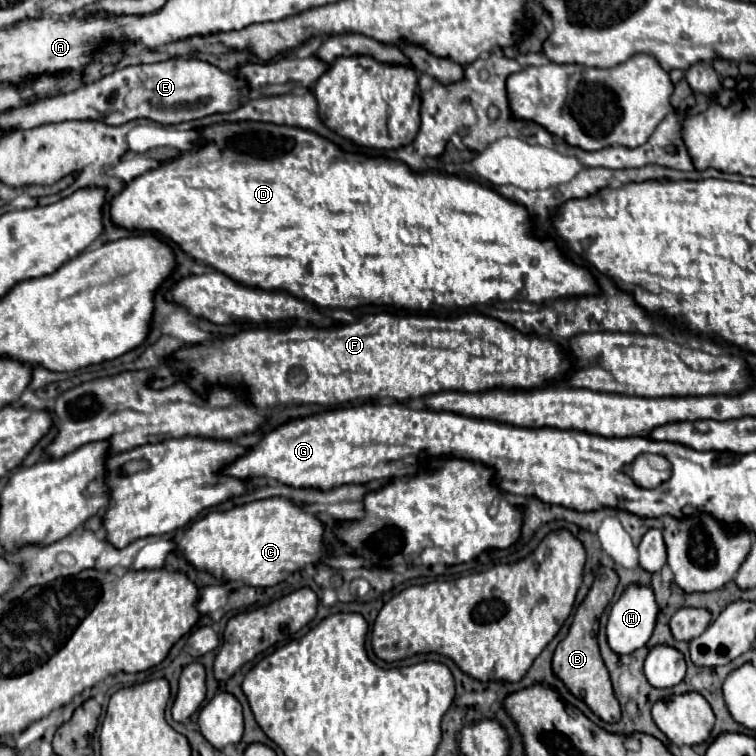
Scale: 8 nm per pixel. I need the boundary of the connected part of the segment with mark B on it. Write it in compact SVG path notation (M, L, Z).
M601 565L595 573L595 581L593 581L587 597L577 607L577 613L573 617L573 623L571 623L567 637L557 645L555 655L553 655L555 675L567 685L567 689L571 689L573 695L577 695L577 697L581 695L583 701L589 705L589 709L607 723L615 723L621 719L621 707L619 707L619 701L613 693L609 671L599 655L597 629L599 629L599 617L605 611L605 607L609 605L609 601L615 593L615 587L617 587L617 573L611 567Z

